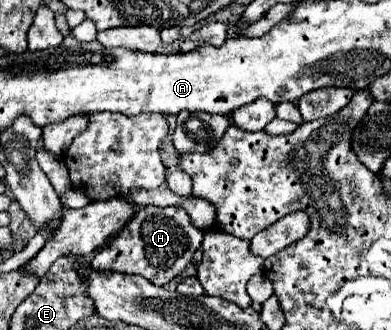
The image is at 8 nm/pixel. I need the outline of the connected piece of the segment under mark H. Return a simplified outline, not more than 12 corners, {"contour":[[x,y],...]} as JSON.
{"contour":[[140,207],[98,271],[166,285],[204,231],[182,207]]}

